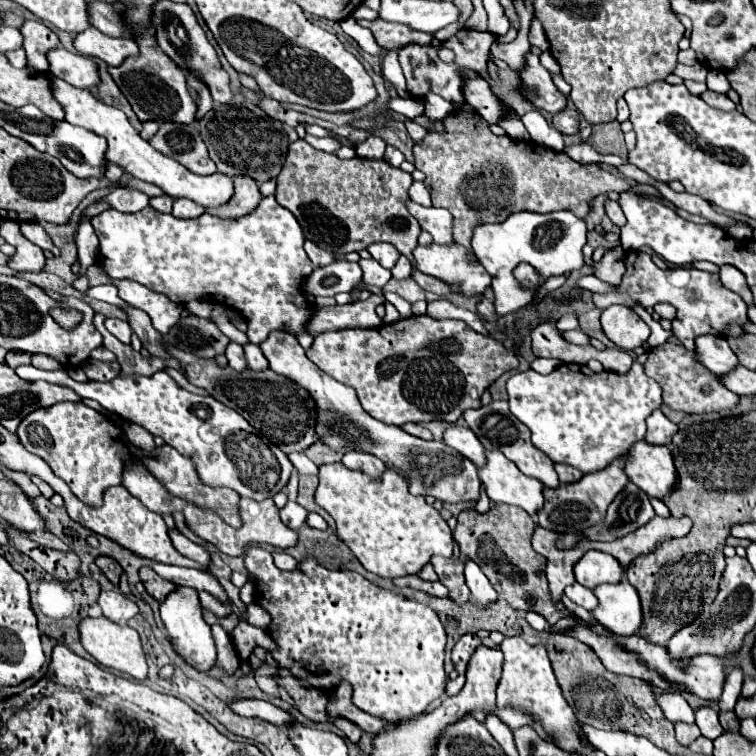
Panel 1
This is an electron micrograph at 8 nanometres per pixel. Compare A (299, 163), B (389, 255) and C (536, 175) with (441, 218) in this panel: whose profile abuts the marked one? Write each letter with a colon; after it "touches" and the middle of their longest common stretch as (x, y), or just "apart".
A: touches (413, 215)
B: apart
C: touches (453, 220)

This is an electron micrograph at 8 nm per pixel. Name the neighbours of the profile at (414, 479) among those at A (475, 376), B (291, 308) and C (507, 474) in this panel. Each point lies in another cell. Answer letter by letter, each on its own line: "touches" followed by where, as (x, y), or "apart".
A: touches (351, 388)
B: touches (269, 335)
C: touches (478, 475)

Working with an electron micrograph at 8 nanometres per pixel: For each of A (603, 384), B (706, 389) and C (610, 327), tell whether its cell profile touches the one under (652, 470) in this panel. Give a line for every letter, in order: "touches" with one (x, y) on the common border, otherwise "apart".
A: touches (633, 445)
B: apart
C: apart

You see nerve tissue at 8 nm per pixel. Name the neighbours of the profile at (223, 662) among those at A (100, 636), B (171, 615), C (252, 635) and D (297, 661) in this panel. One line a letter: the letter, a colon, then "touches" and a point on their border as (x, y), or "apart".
A: apart
B: touches (214, 645)
C: touches (234, 647)
D: apart

